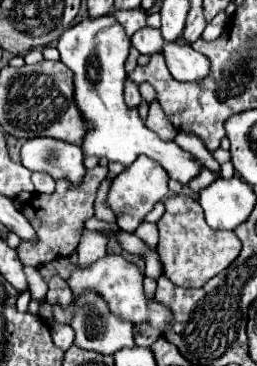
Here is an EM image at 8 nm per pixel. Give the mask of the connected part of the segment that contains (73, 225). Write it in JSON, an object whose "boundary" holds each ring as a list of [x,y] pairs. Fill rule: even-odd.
{"boundary":[[[96,166],[86,172],[82,186],[76,188],[76,186],[70,186],[68,182],[58,180],[54,194],[38,194],[38,206],[34,202],[28,202],[24,206],[24,216],[30,220],[30,224],[34,226],[38,234],[38,242],[34,246],[30,246],[30,242],[22,242],[22,246],[18,248],[18,256],[24,266],[26,264],[36,266],[38,262],[50,262],[58,256],[70,256],[76,252],[76,246],[82,236],[84,220],[88,220],[94,214],[96,192],[100,182],[106,176],[108,176],[108,168]]]}

